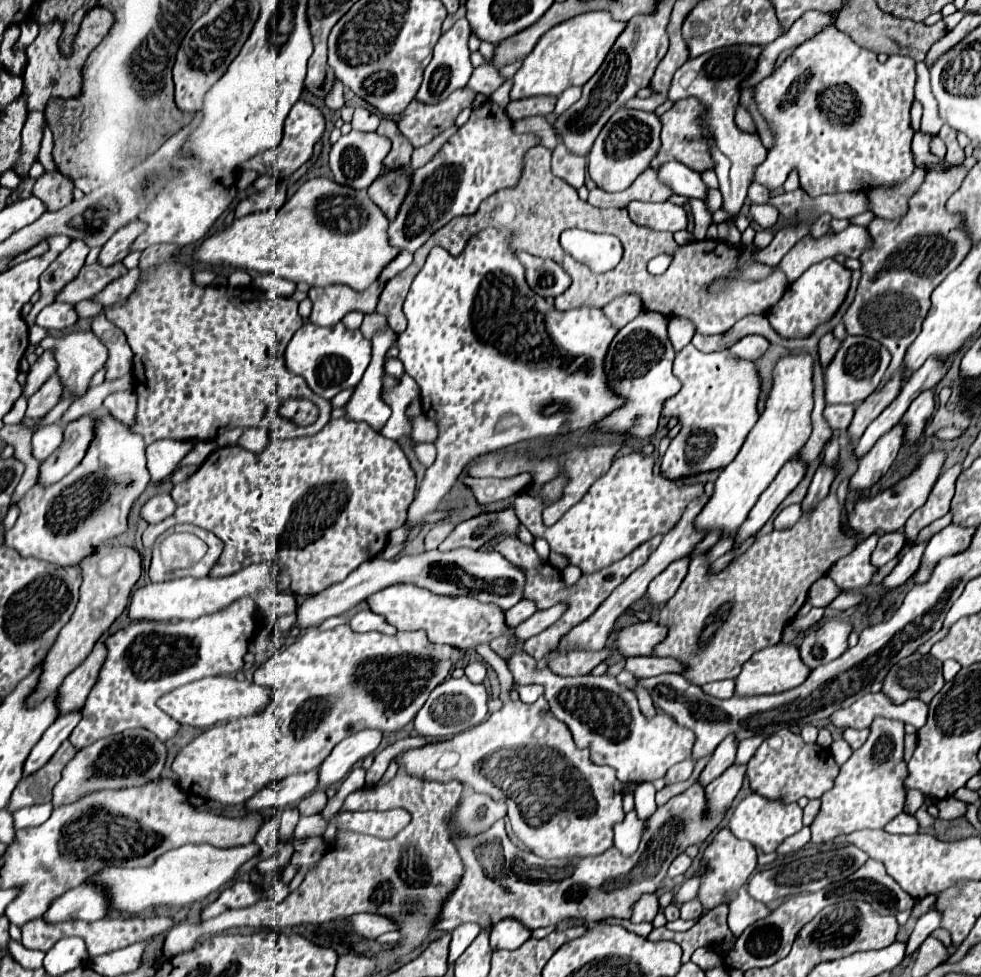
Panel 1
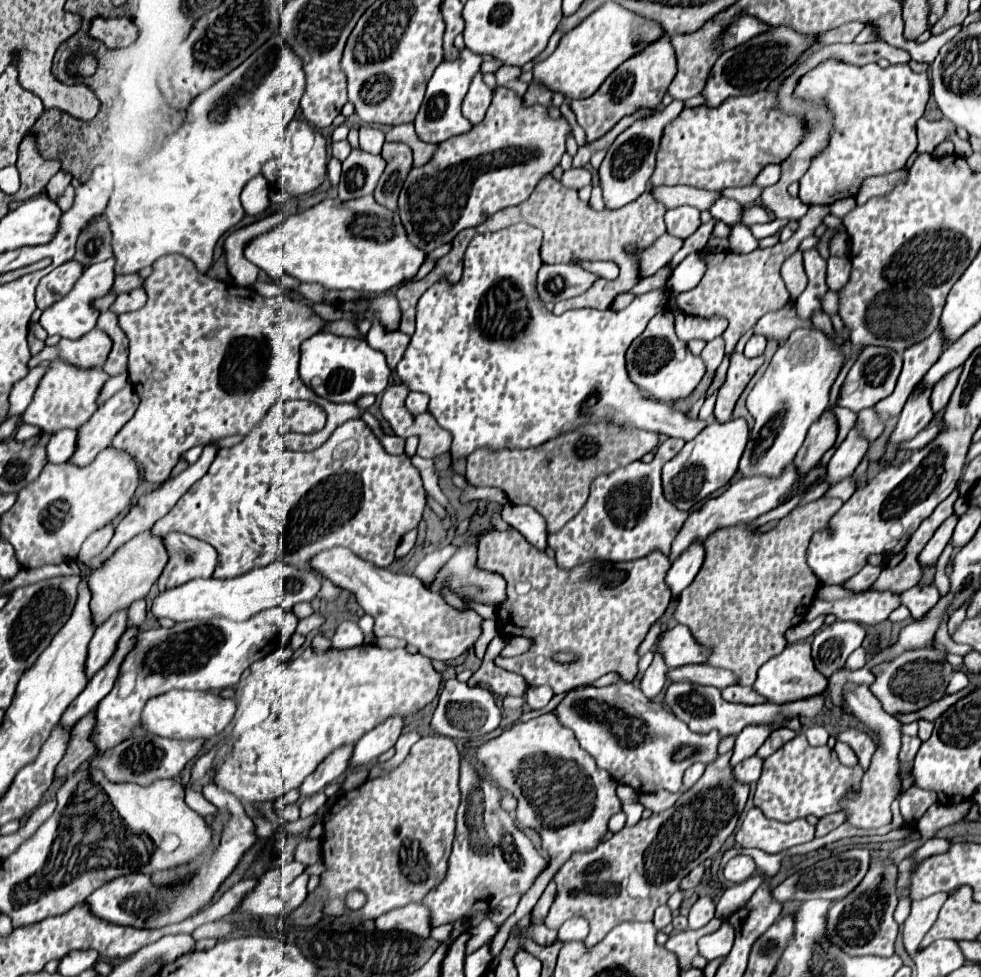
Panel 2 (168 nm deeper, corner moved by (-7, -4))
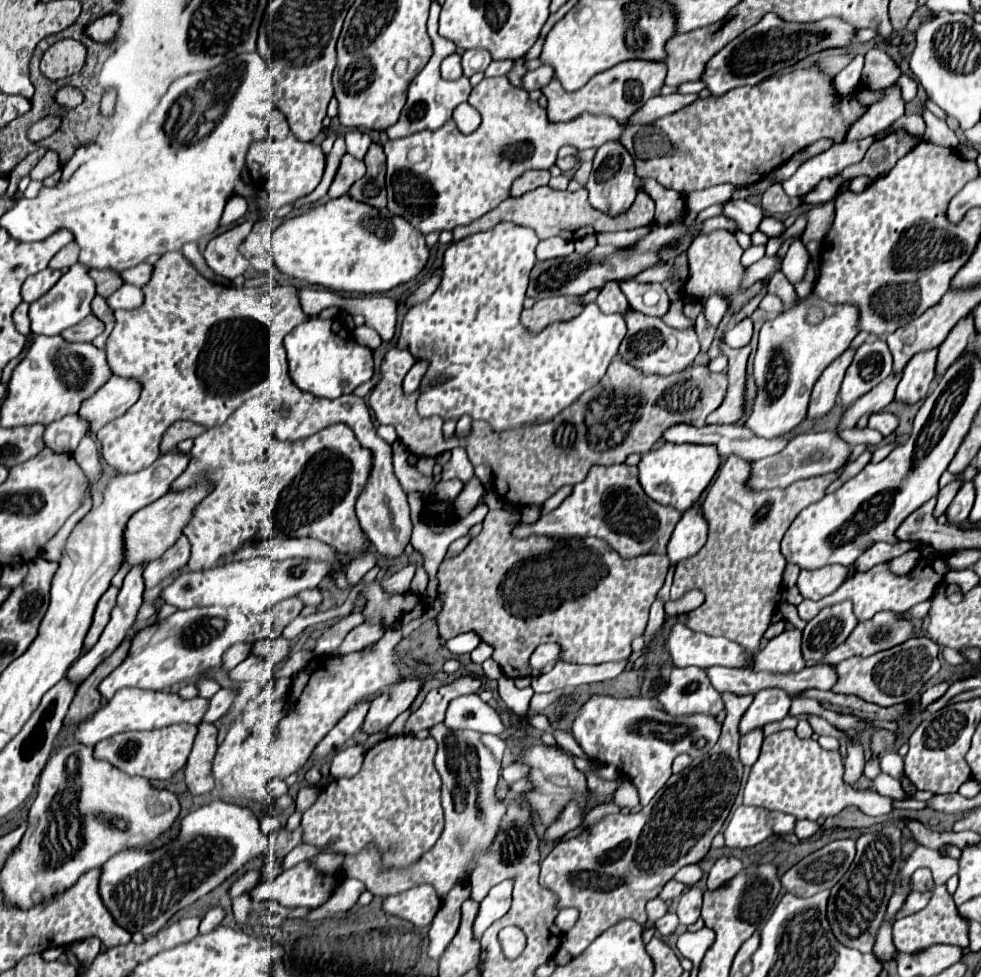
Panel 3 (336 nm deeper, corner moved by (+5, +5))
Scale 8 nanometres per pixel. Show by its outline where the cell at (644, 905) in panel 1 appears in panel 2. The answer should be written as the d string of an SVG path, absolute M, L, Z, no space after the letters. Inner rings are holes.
M660 905L660 907L656 909L656 913L654 913L654 919L652 919L654 927L656 927L656 929L664 929L670 921L672 921L672 913L670 913L668 905Z

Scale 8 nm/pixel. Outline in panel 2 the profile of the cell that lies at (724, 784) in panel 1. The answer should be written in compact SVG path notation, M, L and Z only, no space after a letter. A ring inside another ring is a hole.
M750 757L750 759L744 759L742 763L738 763L734 767L734 779L738 783L756 783L756 779L760 777L760 771L762 771L762 761L760 757Z

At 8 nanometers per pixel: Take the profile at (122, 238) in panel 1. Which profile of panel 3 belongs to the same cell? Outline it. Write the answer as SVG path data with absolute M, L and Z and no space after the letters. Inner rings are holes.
M74 264L62 278L48 290L42 298L30 304L30 320L32 320L32 334L56 336L62 330L78 324L82 318L90 314L90 302L94 298L94 280L88 276L88 268Z

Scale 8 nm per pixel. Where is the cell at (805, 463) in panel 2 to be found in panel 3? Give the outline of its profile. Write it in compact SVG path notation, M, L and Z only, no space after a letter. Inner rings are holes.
M856 348L844 350L844 352L820 374L820 378L816 380L812 398L810 398L808 418L818 418L818 416L824 416L824 414L830 412L830 408L832 408L834 402L836 402L836 396L838 396L840 384L842 384L842 380L844 380L844 374L846 374L852 358L854 358L854 352L856 352Z

